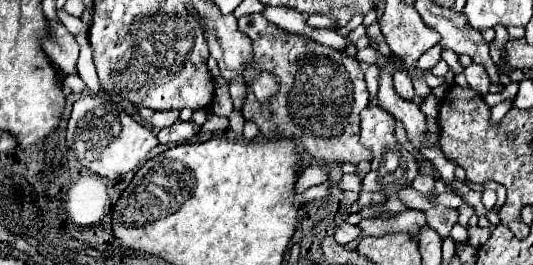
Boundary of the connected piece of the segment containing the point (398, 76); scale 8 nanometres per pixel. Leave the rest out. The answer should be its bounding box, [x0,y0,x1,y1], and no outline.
[394,70,414,100]

